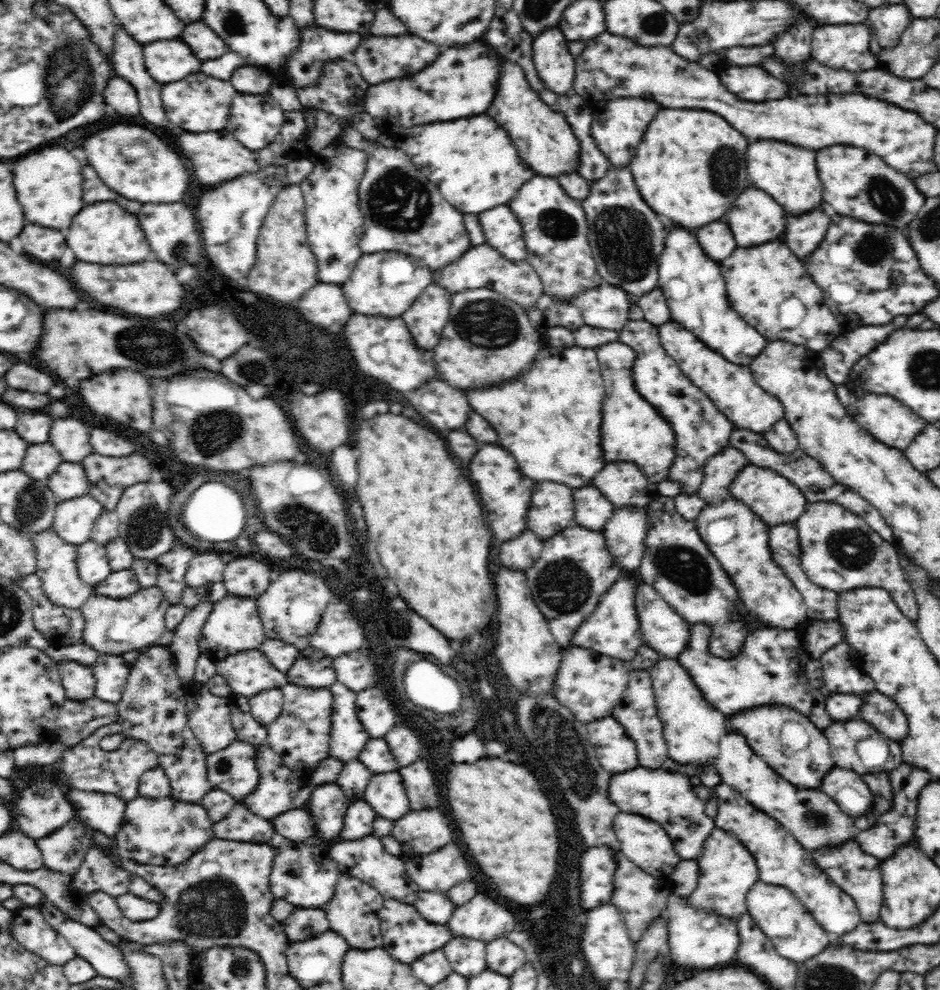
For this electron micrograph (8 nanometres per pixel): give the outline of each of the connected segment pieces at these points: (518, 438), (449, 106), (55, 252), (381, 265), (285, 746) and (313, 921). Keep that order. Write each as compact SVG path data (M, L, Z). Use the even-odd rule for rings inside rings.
M542 348L530 368L522 372L514 382L494 384L490 388L468 390L470 406L482 414L498 432L498 442L516 458L522 474L534 480L552 480L573 489L590 484L594 474L602 470L602 448L600 448L600 422L602 422L602 402L604 402L604 379L600 376L600 366L596 352L590 348Z
M484 39L472 41L466 48L460 45L458 48L448 48L434 64L422 72L416 72L414 76L369 85L363 100L364 108L378 125L388 126L395 133L418 124L478 116L486 112L494 100L500 70L502 62L498 58L498 51Z
M28 224L18 238L26 254L44 262L58 260L66 250L64 236L52 228L38 228L36 224Z
M382 251L363 254L351 277L342 284L342 290L352 310L360 314L396 318L402 316L410 308L410 304L414 304L414 300L422 294L422 290L432 283L432 270L428 270L421 260L400 251Z
M286 683L281 688L282 714L267 727L265 743L277 752L283 763L301 776L316 770L321 760L329 757L329 736L332 724L333 696L330 689L315 689Z
M297 908L282 924L290 943L312 940L330 929L325 910L316 908Z

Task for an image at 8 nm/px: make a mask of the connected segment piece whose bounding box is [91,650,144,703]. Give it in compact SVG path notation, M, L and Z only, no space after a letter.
M143 651L127 652L120 656L99 653L91 666L96 681L95 696L106 702L118 702L122 698L130 668Z

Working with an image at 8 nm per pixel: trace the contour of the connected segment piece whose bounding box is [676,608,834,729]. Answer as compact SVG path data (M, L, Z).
M732 608L732 615L740 617L750 630L746 632L746 638L742 642L742 650L738 656L726 658L716 658L708 646L710 646L710 638L712 636L712 628L704 623L696 623L690 628L690 638L686 648L680 652L676 659L678 663L686 669L686 673L692 677L694 683L704 695L704 698L720 712L724 712L726 716L734 715L738 710L746 708L754 708L754 706L762 706L762 704L787 704L794 706L804 716L808 716L813 721L815 726L824 729L828 728L833 723L832 717L826 712L825 709L825 696L820 694L820 690L810 684L810 681L804 675L803 664L806 660L804 656L803 644L800 638L799 630L784 630L779 628L772 628L763 626L751 626L747 624L747 616L749 612L744 610L735 610Z

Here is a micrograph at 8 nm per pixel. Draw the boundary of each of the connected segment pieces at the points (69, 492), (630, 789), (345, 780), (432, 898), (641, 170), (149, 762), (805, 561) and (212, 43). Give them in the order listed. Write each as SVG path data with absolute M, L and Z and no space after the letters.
M62 462L58 470L46 479L48 489L59 501L88 494L88 479L80 463Z
M638 766L630 769L630 772L611 776L608 786L608 796L612 802L616 802L618 810L637 814L661 824L672 839L674 850L681 859L694 862L700 856L706 836L715 829L714 819L704 812L705 804L694 795L694 785L690 783L688 776L676 776L666 770L648 770Z
M356 759L344 765L334 783L346 795L348 802L354 802L363 798L366 786L373 775L370 769Z
M421 891L414 904L423 920L431 924L446 925L457 908L445 894Z
M660 110L630 162L644 202L672 225L696 231L720 220L748 188L748 140L722 116L700 110Z
M110 723L98 728L89 738L76 746L68 747L62 757L62 770L68 776L71 786L78 790L100 792L103 795L116 795L126 803L139 796L139 782L147 770L159 766L158 755L144 741L125 736L119 748L106 751L100 747L100 741L110 734L122 733L120 723Z
M822 501L807 503L805 511L794 523L798 531L798 540L801 547L801 567L814 584L838 594L859 588L882 588L890 593L900 611L912 621L917 620L919 604L912 585L909 583L909 576L903 571L899 563L897 548L891 541L882 538L860 516L850 512L842 505Z
M204 22L188 24L182 36L184 36L184 42L192 48L194 56L198 56L200 60L214 60L229 51L229 46L226 46L220 40L220 36L214 34Z

